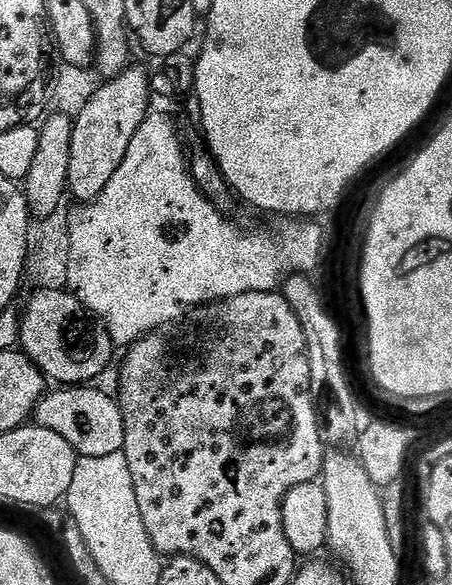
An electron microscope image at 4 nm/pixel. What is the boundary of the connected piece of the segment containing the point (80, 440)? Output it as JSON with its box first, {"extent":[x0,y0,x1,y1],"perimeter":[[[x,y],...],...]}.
{"extent":[35,386,126,457],"perimeter":[[[64,386],[56,391],[60,392],[49,391],[38,402],[35,423],[46,430],[54,430],[54,434],[62,434],[81,457],[123,452],[126,426],[119,403],[113,397],[111,400],[96,386]]]}

